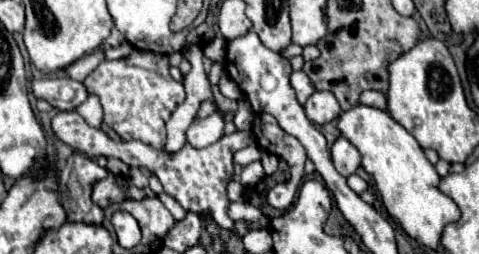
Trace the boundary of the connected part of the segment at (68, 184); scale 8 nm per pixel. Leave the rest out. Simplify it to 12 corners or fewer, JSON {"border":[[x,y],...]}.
{"border":[[74,152],[58,174],[66,222],[102,224],[90,200],[108,170]]}

